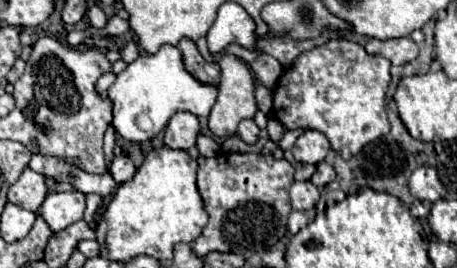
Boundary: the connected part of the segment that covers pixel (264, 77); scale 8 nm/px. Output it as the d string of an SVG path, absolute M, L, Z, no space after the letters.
M261 54L253 64L251 64L253 74L257 76L257 80L269 88L273 88L279 80L279 76L283 74L283 66L279 64L279 60L275 60L269 54Z

